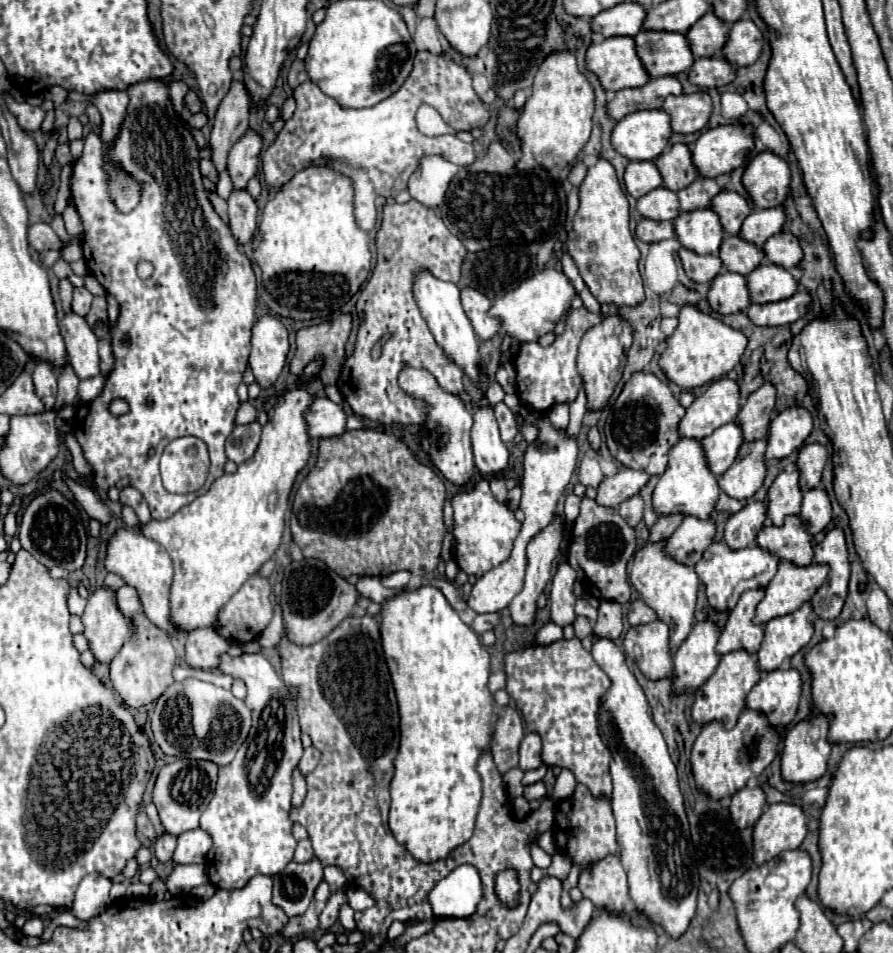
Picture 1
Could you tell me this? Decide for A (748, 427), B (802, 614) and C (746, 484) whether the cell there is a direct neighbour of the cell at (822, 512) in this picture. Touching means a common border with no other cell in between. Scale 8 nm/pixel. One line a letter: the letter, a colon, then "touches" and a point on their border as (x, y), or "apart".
A: apart
B: apart
C: apart

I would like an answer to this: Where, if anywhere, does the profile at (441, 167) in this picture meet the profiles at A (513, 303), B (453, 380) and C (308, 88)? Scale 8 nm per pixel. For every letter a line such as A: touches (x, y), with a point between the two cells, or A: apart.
A: apart
B: touches (423, 203)
C: touches (422, 158)

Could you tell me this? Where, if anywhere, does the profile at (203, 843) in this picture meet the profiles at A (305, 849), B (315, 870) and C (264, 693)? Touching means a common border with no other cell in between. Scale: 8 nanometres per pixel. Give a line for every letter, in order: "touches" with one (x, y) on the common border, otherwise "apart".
A: apart
B: apart
C: touches (211, 839)

